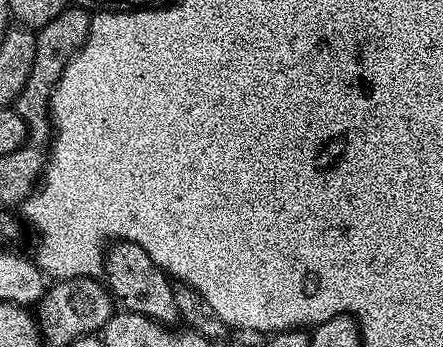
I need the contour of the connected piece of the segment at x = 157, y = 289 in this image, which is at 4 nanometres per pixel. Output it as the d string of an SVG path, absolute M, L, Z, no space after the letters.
M115 241L106 252L104 274L105 277L110 277L108 290L113 301L123 311L139 313L140 316L146 316L161 324L179 321L180 315L176 308L176 296L174 295L175 283L166 271L155 264L152 256L144 252L144 248L140 248L134 242Z

